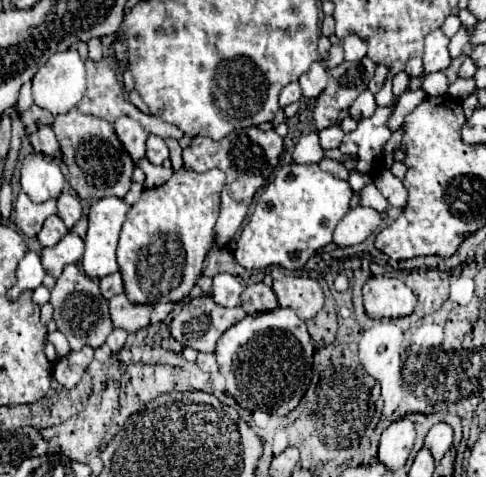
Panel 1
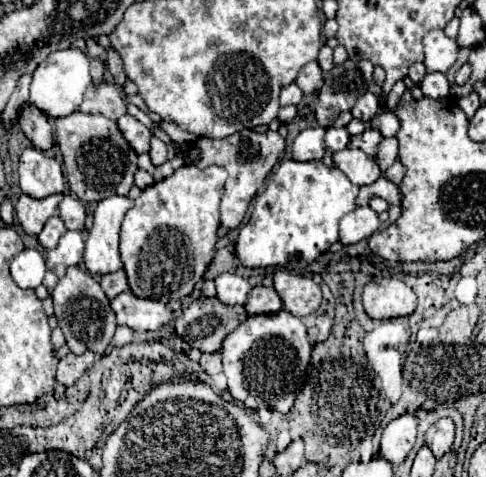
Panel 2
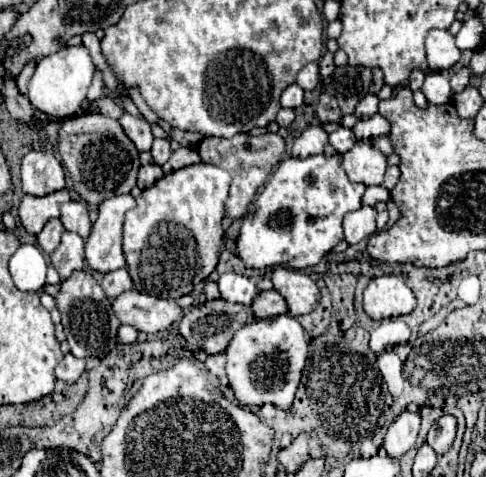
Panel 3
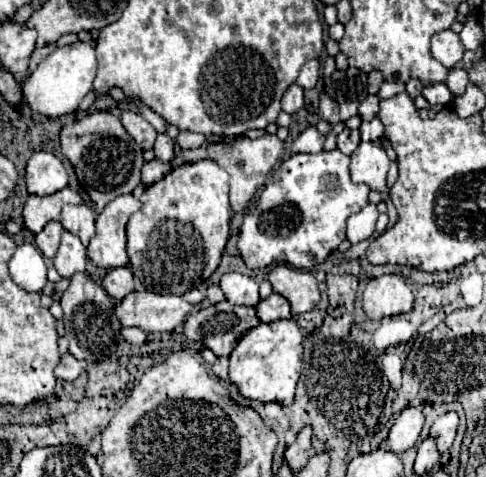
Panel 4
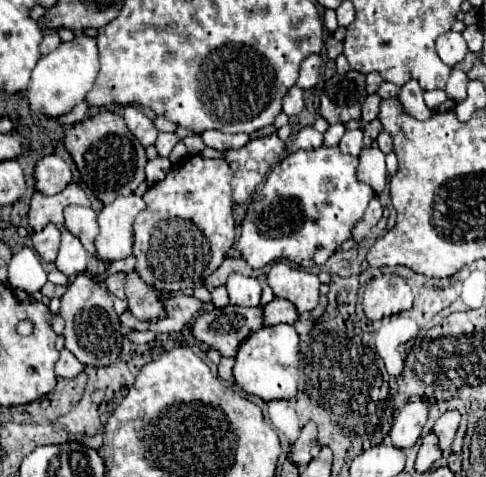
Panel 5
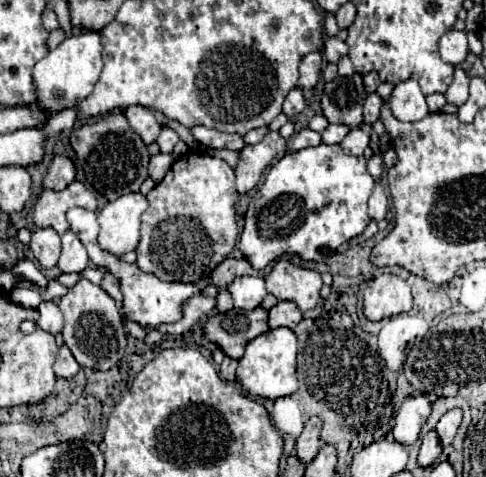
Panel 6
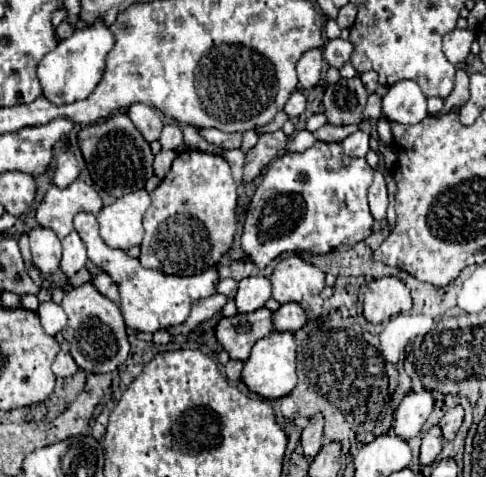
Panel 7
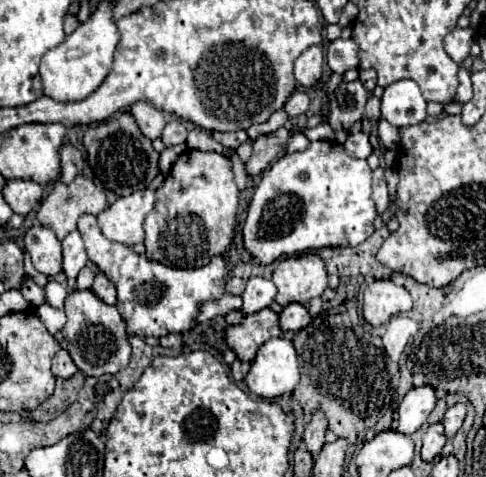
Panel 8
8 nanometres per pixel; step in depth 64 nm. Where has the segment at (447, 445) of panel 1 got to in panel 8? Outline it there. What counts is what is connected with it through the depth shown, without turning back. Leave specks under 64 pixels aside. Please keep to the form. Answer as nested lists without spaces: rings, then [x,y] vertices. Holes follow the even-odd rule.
[[[454,404],[452,408],[446,410],[446,414],[442,418],[446,438],[454,438],[454,434],[460,430],[460,426],[464,422],[464,416],[466,416],[466,406],[464,404]]]

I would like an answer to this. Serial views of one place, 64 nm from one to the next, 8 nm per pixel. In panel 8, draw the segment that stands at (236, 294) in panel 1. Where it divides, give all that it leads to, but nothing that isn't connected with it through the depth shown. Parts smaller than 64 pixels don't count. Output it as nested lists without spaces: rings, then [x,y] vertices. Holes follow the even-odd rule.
[[[248,278],[244,292],[240,294],[242,298],[242,314],[254,314],[266,306],[270,306],[270,302],[274,302],[276,296],[276,286],[272,280],[266,278]]]

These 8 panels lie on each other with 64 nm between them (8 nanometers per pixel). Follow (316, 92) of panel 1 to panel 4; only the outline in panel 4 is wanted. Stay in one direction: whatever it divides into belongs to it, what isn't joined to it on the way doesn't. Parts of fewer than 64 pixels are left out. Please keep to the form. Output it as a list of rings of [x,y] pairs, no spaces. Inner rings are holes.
[[[308,60],[308,62],[302,66],[296,84],[302,86],[302,88],[312,88],[312,86],[316,86],[316,82],[318,82],[318,74],[320,74],[320,64],[318,64],[318,60]]]

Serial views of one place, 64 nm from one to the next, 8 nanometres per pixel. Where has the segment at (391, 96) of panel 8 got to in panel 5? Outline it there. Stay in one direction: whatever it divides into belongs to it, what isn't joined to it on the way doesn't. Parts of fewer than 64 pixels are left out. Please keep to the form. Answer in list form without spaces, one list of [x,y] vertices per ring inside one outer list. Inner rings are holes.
[[[408,80],[404,86],[402,86],[402,92],[400,92],[400,102],[402,102],[402,106],[404,106],[404,110],[408,112],[408,114],[412,114],[414,118],[418,118],[418,120],[428,120],[428,118],[432,118],[434,116],[434,112],[424,104],[424,100],[422,100],[422,88],[420,88],[420,84],[416,82],[416,80]]]

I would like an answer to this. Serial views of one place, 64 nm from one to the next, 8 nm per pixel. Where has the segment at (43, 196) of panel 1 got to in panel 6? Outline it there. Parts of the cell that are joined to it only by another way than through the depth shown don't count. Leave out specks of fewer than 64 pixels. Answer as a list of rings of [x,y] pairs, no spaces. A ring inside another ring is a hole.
[[[54,156],[50,160],[50,166],[48,166],[48,172],[42,180],[42,186],[58,192],[58,190],[64,190],[70,182],[74,182],[74,164],[72,164],[72,160],[66,158],[66,156]]]

